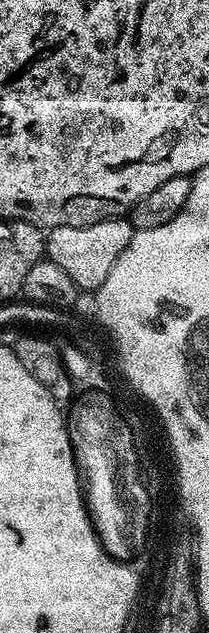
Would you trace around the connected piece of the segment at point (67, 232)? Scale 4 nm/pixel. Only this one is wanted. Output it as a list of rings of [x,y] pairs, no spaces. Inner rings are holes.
[[[126,217],[106,218],[97,224],[88,226],[58,226],[45,234],[45,254],[80,291],[98,291],[101,284],[109,276],[113,264],[117,264],[117,256],[125,252],[131,237],[136,229]]]

